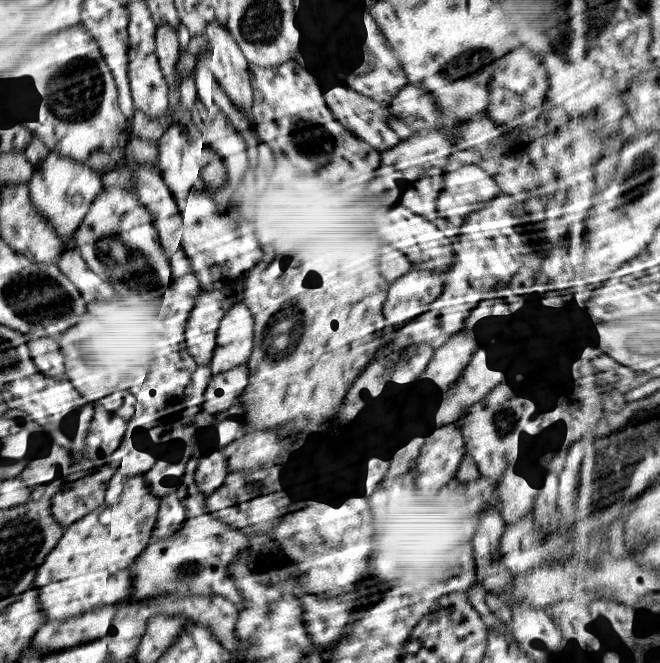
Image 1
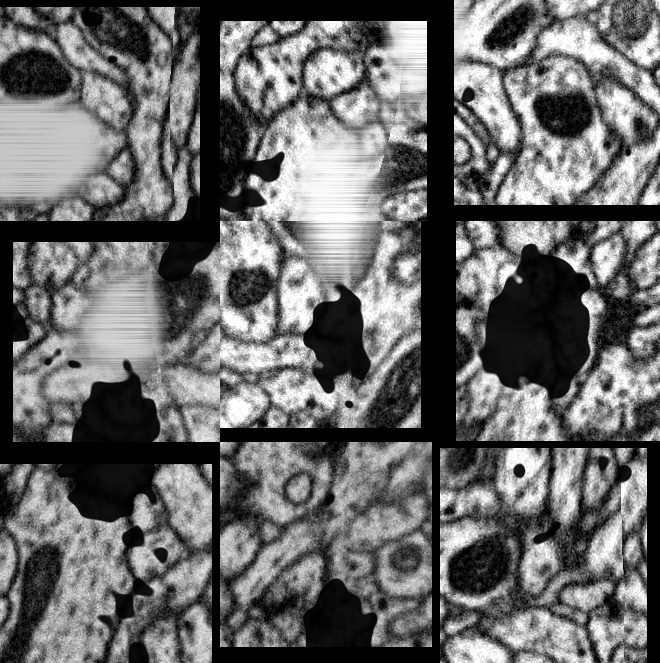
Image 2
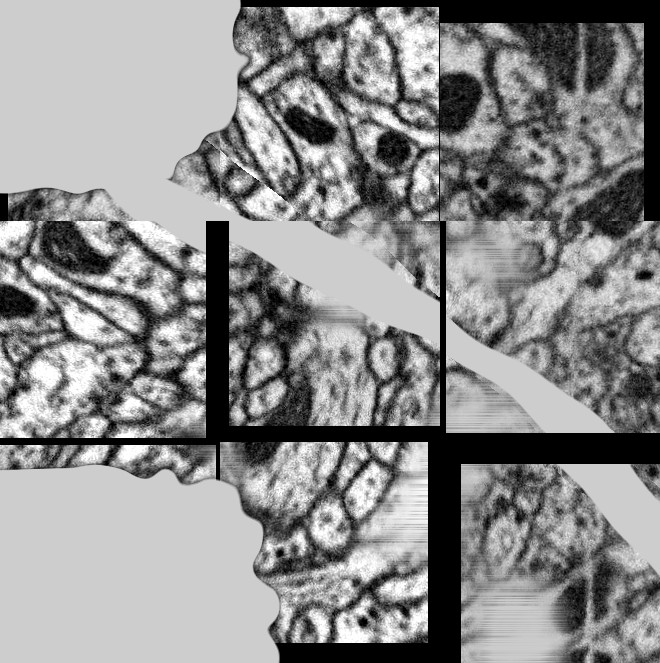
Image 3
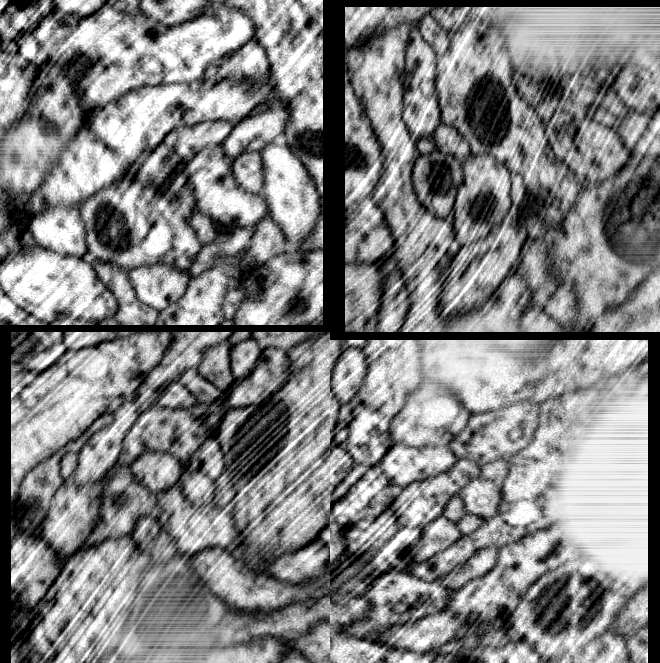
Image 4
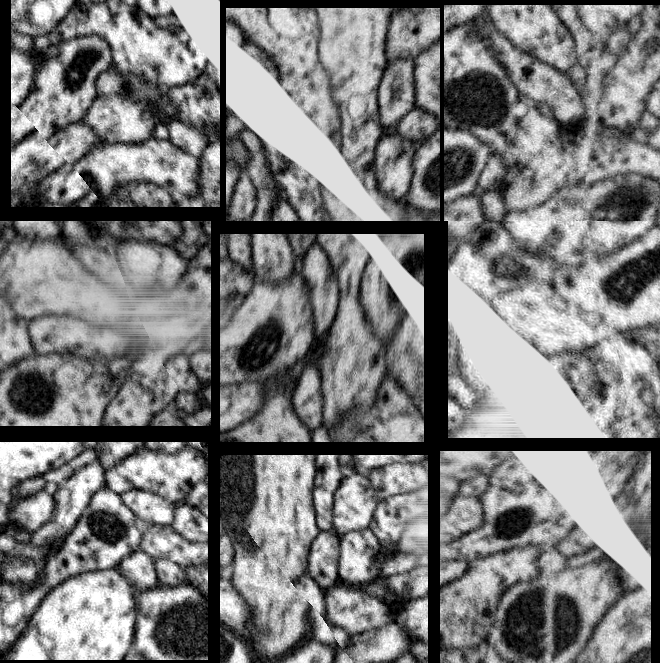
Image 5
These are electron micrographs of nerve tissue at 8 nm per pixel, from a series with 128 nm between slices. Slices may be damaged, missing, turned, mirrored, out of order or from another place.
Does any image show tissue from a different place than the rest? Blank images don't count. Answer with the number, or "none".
none

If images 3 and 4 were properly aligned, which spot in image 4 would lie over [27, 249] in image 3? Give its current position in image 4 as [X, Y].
[88, 241]

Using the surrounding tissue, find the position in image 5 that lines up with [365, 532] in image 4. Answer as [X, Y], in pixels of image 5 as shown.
[353, 539]

